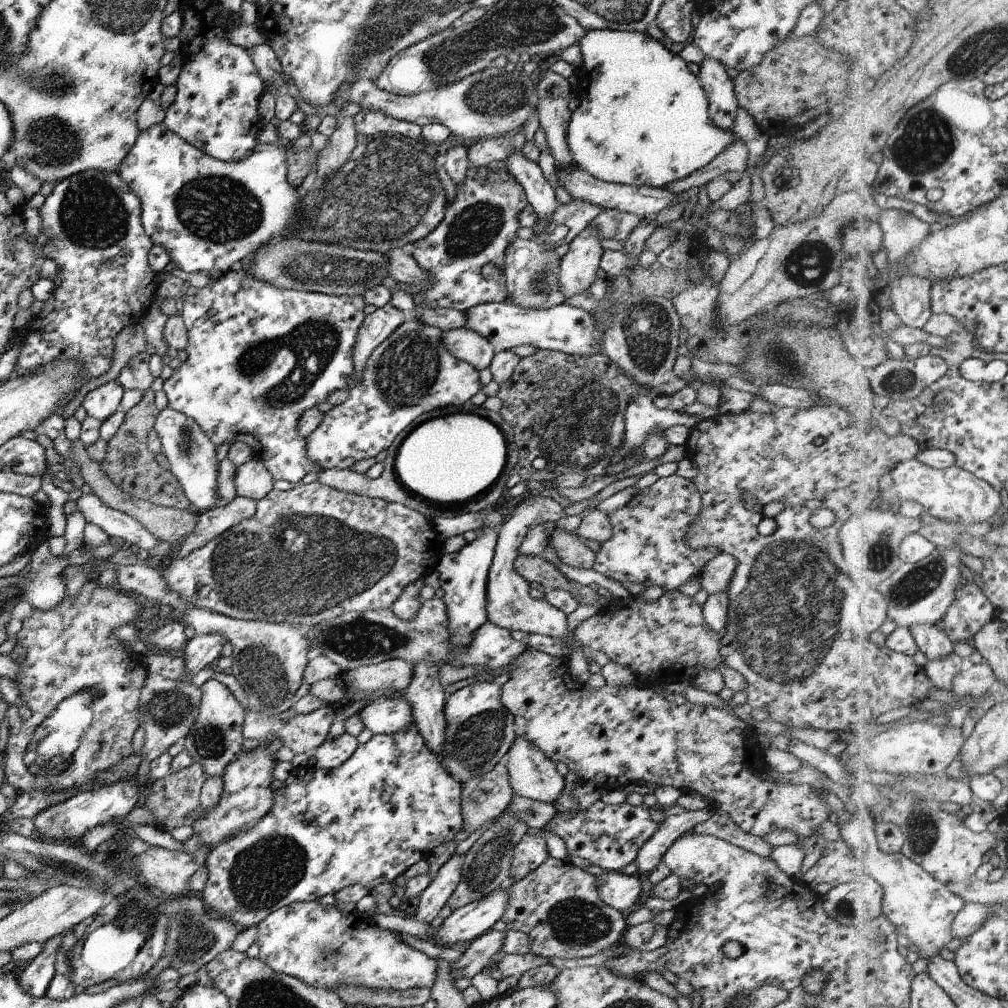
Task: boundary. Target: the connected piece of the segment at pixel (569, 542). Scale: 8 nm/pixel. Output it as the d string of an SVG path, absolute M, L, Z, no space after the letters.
M554 528L551 534L551 546L563 564L573 568L592 568L594 554L584 546L579 536Z

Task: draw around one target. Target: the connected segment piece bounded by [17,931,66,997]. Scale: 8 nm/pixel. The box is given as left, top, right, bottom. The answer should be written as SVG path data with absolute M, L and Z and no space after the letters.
M63 933L56 934L44 941L41 952L31 959L29 965L25 967L17 978L21 990L32 997L42 997L45 989L59 968L59 962L56 959L57 948L60 947Z

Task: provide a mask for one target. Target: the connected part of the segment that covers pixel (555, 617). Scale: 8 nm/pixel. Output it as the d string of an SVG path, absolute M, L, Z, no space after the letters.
M532 495L517 503L513 509L508 510L509 518L497 526L496 543L491 564L486 576L486 591L484 609L487 622L499 628L512 631L519 630L525 634L537 633L551 636L551 638L567 638L565 616L547 601L529 597L528 582L519 577L514 571L513 561L518 555L518 548L530 528L545 522L555 522L565 516L561 507L553 498Z

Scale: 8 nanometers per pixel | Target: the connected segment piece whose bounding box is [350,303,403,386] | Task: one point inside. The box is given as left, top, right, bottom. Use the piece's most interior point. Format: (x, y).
(375, 327)

